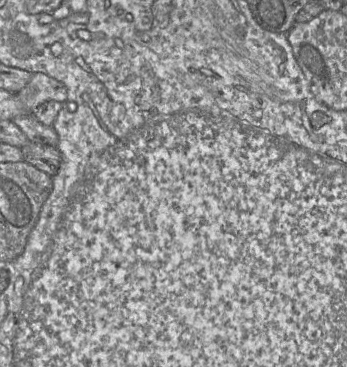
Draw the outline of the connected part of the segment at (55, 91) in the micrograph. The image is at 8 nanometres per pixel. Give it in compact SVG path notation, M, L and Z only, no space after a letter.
M32 73L27 85L17 93L28 110L34 110L46 101L63 103L67 99L65 85L44 73Z

